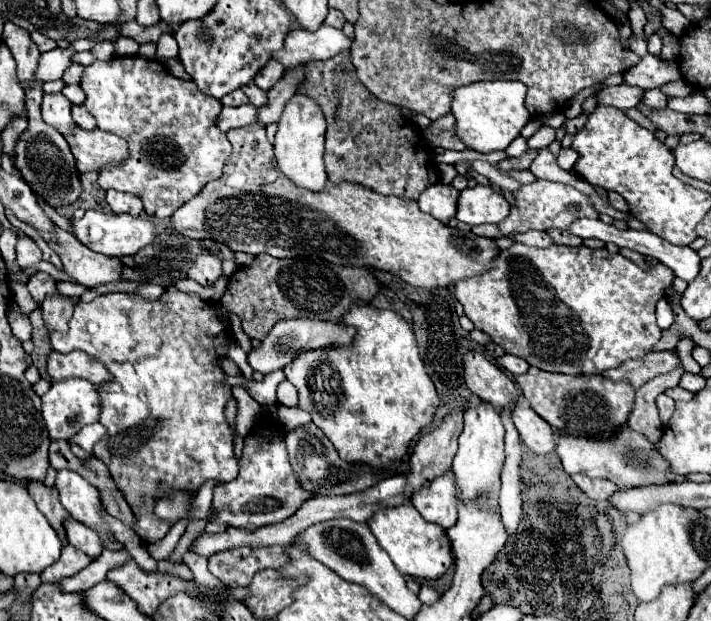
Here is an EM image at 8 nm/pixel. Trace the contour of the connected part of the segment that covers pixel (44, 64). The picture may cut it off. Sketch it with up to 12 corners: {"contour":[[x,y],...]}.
{"contour":[[76,41],[70,49],[42,53],[36,79],[60,79],[76,51],[90,51],[92,41]]}

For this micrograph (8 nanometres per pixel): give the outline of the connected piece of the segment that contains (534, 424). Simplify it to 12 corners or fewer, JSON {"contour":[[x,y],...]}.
{"contour":[[528,401],[512,409],[522,443],[534,453],[556,447],[552,427]]}

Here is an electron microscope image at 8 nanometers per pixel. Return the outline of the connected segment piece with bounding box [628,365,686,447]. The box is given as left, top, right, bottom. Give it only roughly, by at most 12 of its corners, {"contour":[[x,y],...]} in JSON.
{"contour":[[684,367],[654,377],[636,393],[628,427],[654,447],[662,439],[656,398],[678,385]]}

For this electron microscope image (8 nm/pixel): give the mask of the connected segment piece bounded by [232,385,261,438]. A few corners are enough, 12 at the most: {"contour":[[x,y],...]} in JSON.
{"contour":[[241,385],[233,387],[238,402],[236,434],[245,438],[261,406]]}

